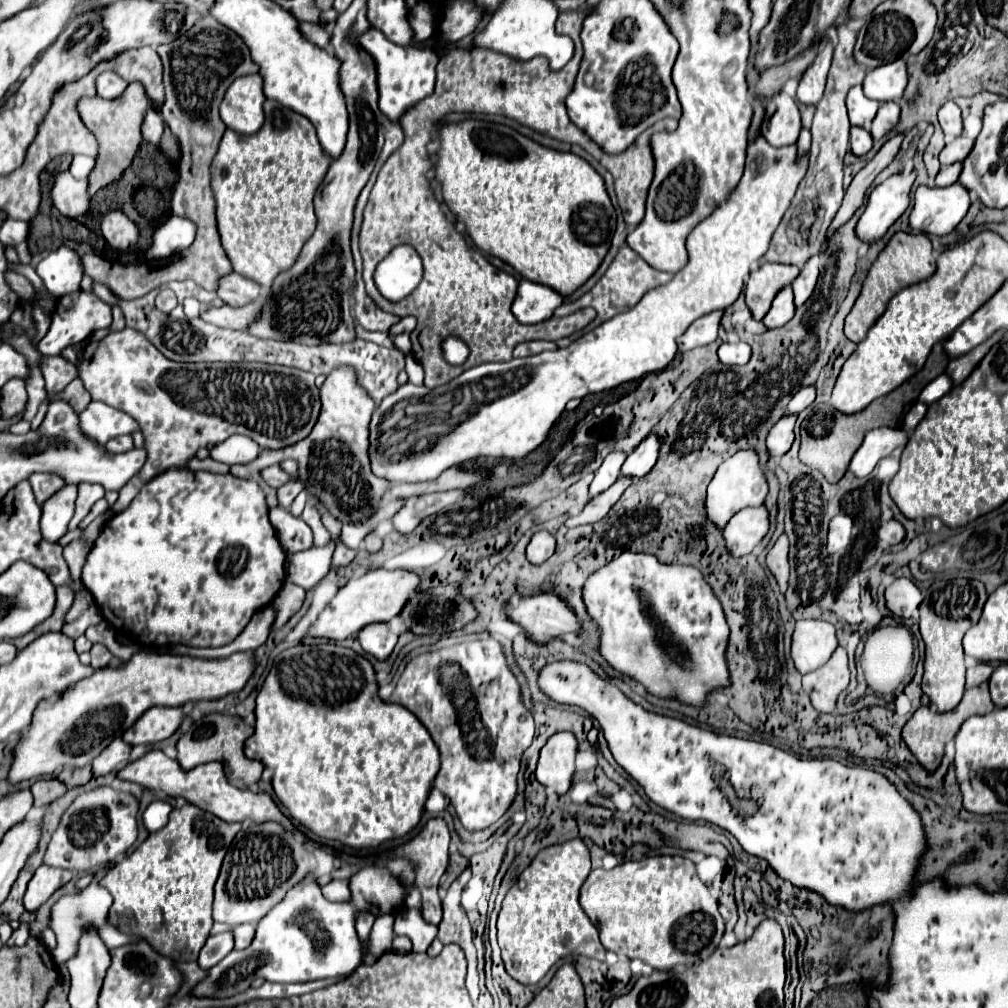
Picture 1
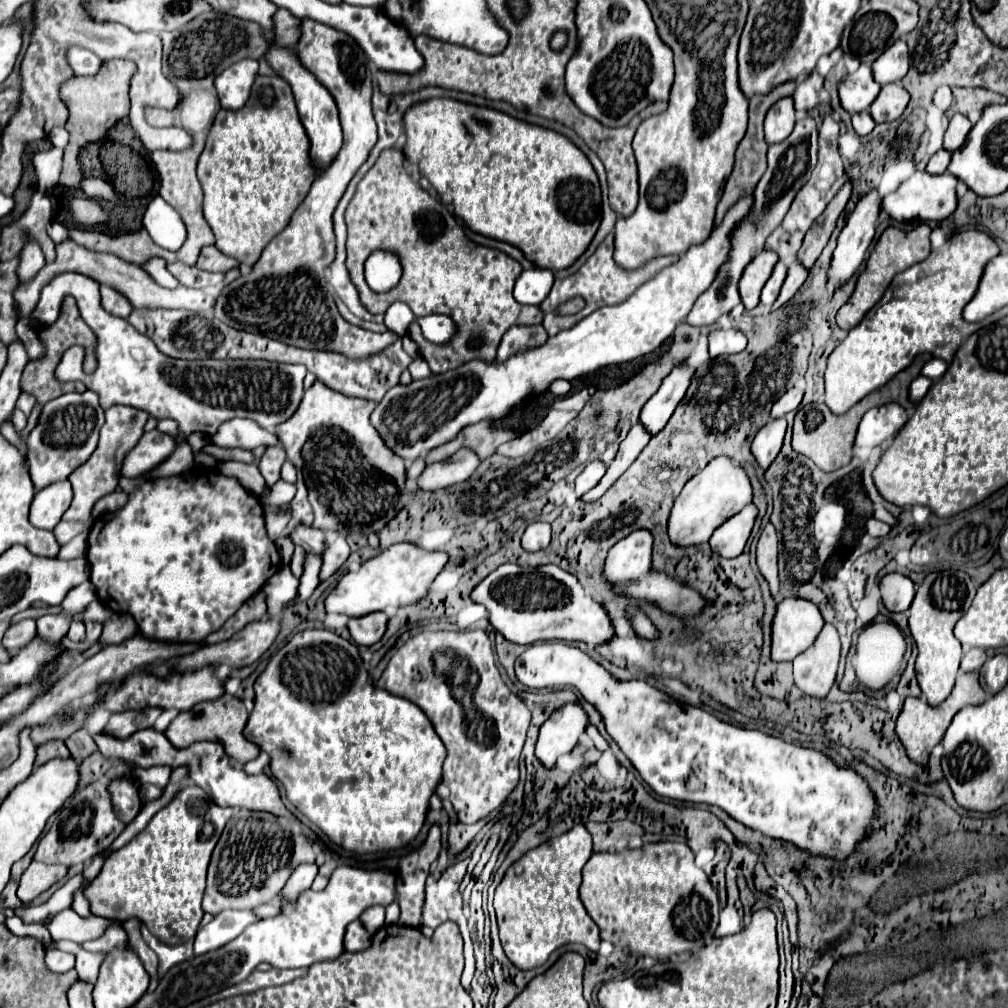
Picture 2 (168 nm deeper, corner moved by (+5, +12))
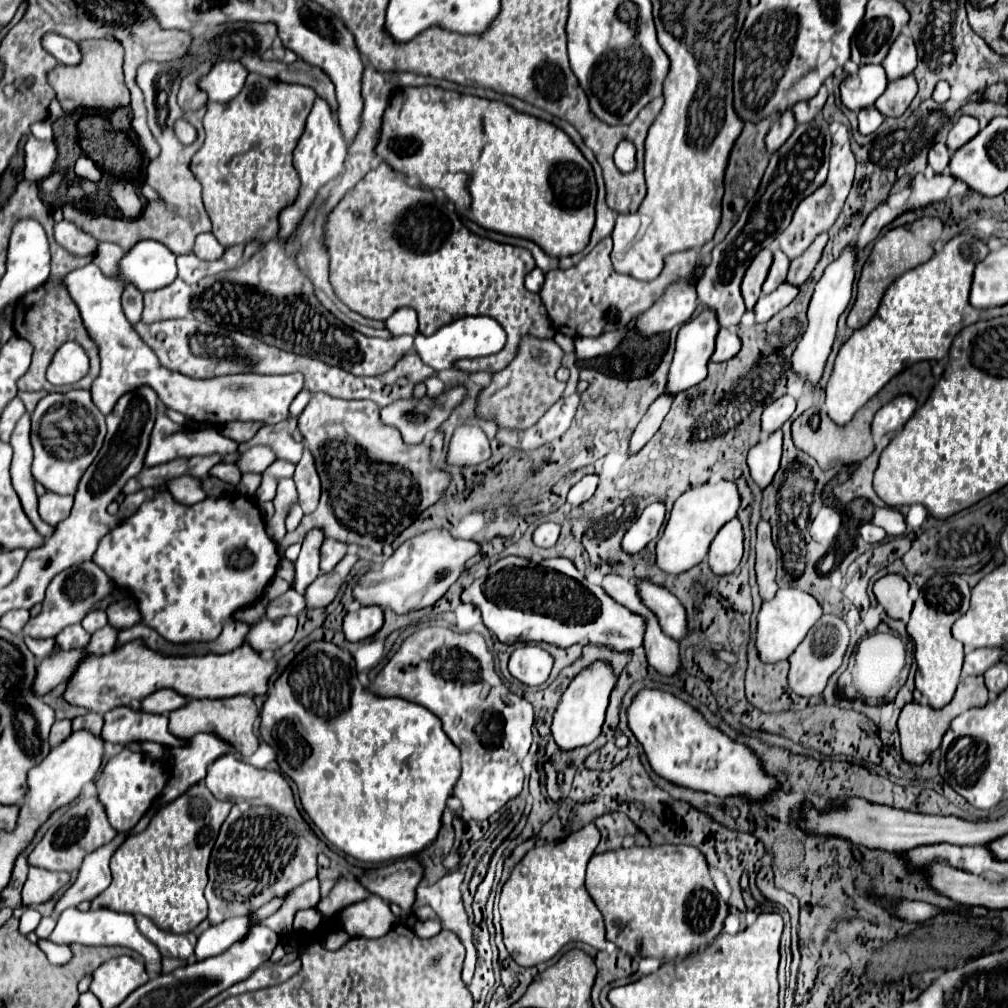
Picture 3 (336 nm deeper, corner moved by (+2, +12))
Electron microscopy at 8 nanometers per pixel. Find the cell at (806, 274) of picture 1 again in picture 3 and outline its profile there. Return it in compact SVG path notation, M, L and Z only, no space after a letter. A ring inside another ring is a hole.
M783 282L775 292L763 294L763 296L757 300L755 308L753 308L753 312L755 312L755 322L767 322L767 320L771 320L777 312L781 312L781 310L797 296L797 292L799 292L799 290L797 290L795 286Z

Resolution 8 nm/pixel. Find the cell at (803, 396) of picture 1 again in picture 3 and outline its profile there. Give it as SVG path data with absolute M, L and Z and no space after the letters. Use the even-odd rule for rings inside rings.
M789 394L781 396L773 404L769 404L765 408L765 412L761 414L761 434L769 436L775 430L779 430L791 418L793 410L795 410L795 398Z

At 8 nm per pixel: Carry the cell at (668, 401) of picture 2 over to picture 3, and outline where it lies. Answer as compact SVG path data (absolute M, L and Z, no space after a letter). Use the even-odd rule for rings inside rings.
M705 308L699 316L691 318L687 324L681 326L679 334L677 334L677 350L675 350L675 358L671 364L671 372L669 372L669 384L667 390L673 394L683 392L685 388L691 388L695 384L699 384L701 380L705 380L707 376L707 362L715 350L715 336L719 332L719 322L717 322L717 314L709 308Z

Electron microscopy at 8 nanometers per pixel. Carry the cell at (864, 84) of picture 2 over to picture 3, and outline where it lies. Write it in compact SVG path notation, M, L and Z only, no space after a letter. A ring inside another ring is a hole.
M861 66L857 74L847 76L841 84L841 100L849 110L861 110L875 104L885 92L887 76L883 66Z

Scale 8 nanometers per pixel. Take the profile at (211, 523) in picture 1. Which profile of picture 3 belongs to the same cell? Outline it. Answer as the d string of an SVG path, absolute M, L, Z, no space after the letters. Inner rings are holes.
M159 490L153 500L143 502L131 518L123 520L99 542L93 560L117 586L131 590L139 602L143 622L155 628L165 640L209 642L221 632L233 612L263 596L281 558L277 544L265 532L265 520L255 500L229 494L185 506L175 502L167 490Z

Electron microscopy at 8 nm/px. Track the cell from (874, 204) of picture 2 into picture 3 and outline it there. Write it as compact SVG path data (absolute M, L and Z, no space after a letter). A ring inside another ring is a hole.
M847 246L841 256L827 266L827 270L823 272L821 280L815 286L809 310L807 310L807 330L803 334L803 338L799 340L793 356L791 356L791 370L801 376L805 382L809 382L811 386L817 386L827 358L831 354L833 342L835 342L835 332L837 332L837 320L843 314L843 310L847 308L849 300L851 300L851 290L853 290L853 280L855 280L855 254L853 248Z

